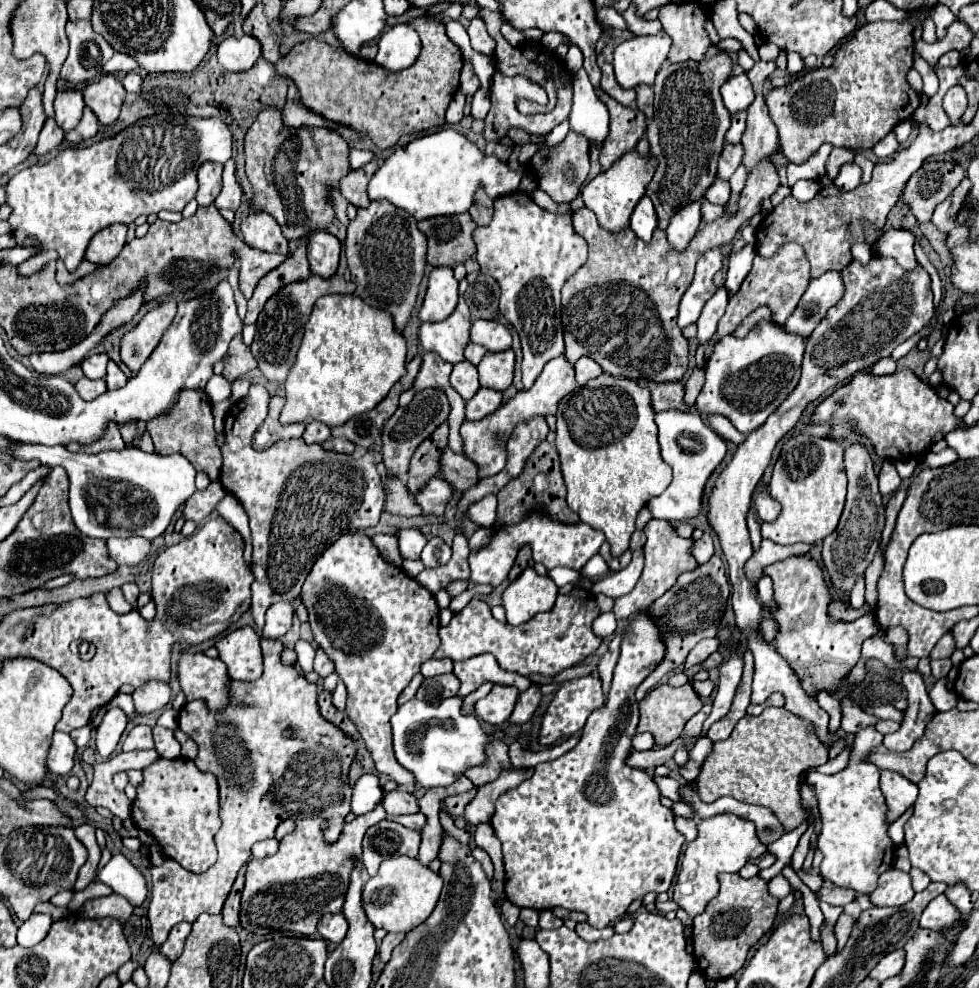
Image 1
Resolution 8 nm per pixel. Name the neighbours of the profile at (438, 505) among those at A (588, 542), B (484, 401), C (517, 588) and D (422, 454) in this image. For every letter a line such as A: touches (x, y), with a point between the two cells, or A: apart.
A: apart
B: apart
C: apart
D: touches (425, 483)

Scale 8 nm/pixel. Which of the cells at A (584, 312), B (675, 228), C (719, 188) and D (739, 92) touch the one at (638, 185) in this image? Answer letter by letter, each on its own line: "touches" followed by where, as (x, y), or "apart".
A: touches (600, 224)
B: apart
C: apart
D: apart

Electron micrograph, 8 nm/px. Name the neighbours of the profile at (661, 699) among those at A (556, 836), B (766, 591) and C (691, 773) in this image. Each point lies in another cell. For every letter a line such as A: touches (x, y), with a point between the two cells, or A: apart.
A: touches (639, 717)
B: apart
C: apart

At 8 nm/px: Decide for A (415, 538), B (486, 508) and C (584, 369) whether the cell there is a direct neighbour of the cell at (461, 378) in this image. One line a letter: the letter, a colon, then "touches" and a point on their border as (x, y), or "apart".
A: apart
B: apart
C: apart

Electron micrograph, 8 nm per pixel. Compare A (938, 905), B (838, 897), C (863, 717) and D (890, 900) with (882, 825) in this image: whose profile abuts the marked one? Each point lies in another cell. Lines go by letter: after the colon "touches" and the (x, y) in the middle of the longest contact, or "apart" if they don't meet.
A: apart
B: touches (841, 886)
C: touches (863, 728)
D: touches (878, 878)

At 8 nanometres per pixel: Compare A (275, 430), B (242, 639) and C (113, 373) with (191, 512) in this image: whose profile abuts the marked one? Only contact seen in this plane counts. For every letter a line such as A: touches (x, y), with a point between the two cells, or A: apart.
A: apart
B: apart
C: apart

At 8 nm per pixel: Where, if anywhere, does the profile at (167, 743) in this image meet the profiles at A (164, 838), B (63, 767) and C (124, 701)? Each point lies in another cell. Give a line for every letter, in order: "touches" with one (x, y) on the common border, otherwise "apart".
A: touches (169, 758)
B: apart
C: apart

